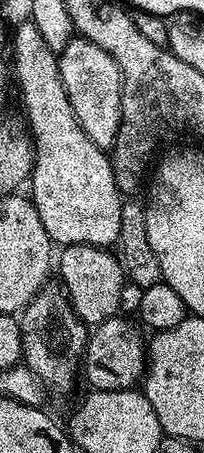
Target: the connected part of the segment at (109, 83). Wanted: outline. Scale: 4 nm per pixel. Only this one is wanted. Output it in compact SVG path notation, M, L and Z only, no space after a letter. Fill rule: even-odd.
M74 35L59 52L57 62L67 99L71 99L71 111L75 111L75 119L79 119L79 127L83 127L87 139L91 139L95 147L112 150L121 122L121 72L115 59L86 37Z

